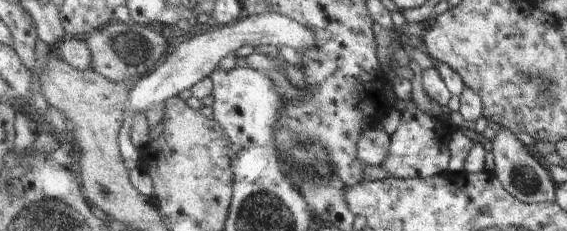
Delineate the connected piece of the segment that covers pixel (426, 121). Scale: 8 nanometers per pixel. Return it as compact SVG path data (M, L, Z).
M409 101L399 113L399 123L389 137L387 159L383 161L383 171L391 178L405 179L414 177L431 177L448 171L451 160L450 133L454 130L445 120L429 116L418 106Z

